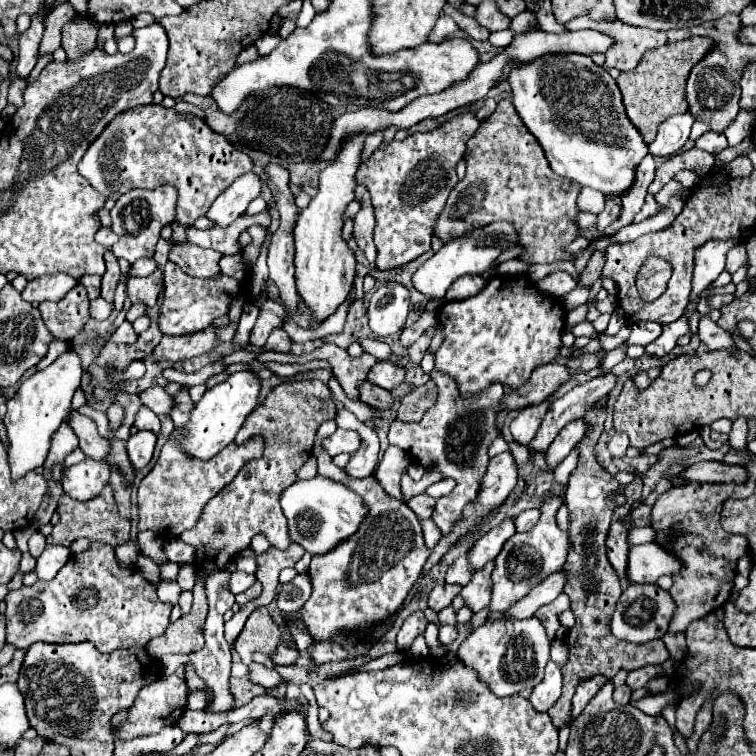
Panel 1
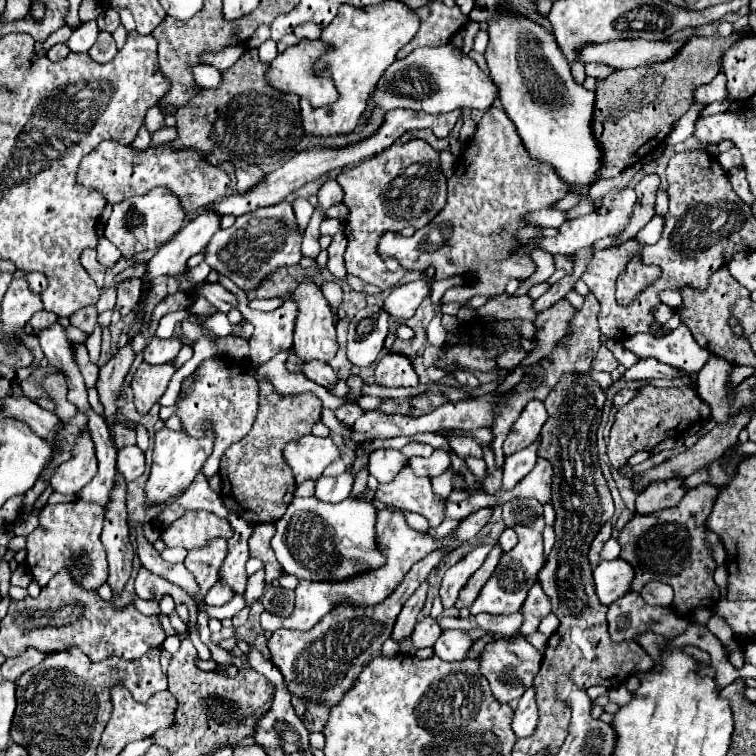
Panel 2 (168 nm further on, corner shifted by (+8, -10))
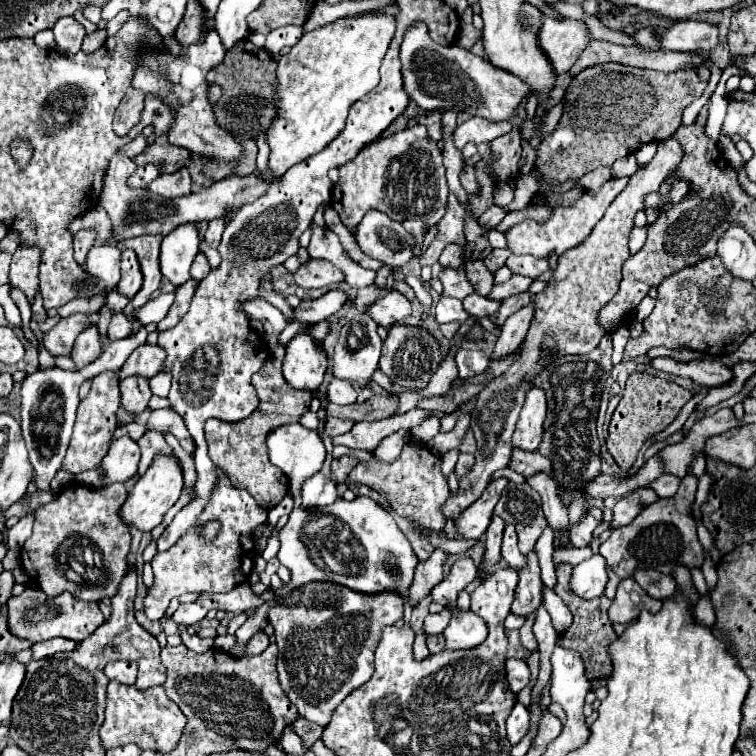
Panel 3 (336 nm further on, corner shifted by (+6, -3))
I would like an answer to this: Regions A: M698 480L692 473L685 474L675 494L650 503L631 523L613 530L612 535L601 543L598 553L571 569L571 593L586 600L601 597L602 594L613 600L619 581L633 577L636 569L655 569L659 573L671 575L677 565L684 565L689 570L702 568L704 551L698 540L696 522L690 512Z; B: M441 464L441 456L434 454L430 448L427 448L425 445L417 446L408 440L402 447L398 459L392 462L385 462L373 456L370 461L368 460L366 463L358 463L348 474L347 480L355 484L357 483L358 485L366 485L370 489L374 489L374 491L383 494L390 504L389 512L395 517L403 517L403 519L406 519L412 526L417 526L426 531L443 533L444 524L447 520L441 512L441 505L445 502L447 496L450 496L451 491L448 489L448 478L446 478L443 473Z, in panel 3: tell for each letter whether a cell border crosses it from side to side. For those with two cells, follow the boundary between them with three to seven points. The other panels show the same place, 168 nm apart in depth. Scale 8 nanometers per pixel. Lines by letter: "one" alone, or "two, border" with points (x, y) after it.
A: two, border (597, 553), (605, 561), (607, 581), (602, 590), (603, 593)
B: one

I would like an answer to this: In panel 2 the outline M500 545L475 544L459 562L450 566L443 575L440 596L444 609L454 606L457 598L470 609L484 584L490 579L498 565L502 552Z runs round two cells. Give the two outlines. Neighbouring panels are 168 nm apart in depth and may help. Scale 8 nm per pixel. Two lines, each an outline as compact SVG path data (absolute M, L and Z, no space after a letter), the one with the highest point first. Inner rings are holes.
M475 544L474 549L470 550L459 562L450 566L443 575L442 585L440 586L440 596L443 601L444 609L454 606L459 592L464 588L472 574L482 567L482 563L487 560L490 551L494 548L493 544Z
M498 543L495 544L493 550L490 551L489 556L487 556L487 560L482 563L482 567L478 568L478 570L472 574L471 579L468 579L464 588L460 590L459 598L464 602L464 607L468 609L472 607L472 603L474 603L478 594L482 591L484 584L490 579L492 573L494 573L502 551L500 545L498 545Z

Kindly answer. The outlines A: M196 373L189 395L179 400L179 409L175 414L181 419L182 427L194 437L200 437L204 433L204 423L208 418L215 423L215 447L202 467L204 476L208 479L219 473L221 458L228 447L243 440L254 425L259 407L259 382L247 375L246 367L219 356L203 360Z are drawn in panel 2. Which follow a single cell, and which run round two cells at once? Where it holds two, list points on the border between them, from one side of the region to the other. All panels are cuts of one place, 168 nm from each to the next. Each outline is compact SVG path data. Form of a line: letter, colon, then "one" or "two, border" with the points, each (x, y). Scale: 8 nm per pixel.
A: one

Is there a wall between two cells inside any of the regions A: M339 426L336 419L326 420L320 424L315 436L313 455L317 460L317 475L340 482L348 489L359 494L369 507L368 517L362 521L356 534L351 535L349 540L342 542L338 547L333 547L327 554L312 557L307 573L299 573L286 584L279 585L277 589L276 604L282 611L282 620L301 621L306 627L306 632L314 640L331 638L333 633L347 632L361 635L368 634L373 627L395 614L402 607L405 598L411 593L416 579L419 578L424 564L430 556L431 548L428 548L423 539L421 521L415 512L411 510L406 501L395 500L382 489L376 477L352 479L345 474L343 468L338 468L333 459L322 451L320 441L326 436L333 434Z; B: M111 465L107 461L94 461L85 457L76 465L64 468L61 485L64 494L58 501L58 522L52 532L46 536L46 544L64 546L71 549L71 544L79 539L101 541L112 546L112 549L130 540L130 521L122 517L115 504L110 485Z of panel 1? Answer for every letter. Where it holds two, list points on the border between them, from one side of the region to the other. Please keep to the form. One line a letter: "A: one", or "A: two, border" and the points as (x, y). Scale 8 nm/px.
A: two, border (307, 573), (311, 584), (309, 598), (297, 610), (282, 612)
B: two, border (108, 480), (98, 493), (85, 501), (76, 500), (64, 493)

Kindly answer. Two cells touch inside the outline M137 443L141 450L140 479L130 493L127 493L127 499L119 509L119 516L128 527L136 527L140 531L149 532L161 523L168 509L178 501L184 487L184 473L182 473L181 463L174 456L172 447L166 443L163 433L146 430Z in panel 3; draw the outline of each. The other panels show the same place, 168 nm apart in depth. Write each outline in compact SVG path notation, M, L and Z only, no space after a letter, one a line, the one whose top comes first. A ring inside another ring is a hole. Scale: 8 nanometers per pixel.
M146 430L142 438L137 442L141 450L141 460L139 463L139 475L150 468L157 456L174 456L172 447L166 443L163 433L156 430Z
M157 456L150 468L135 483L127 499L119 509L120 520L128 527L136 527L143 532L152 531L180 497L184 487L184 473L176 456Z

